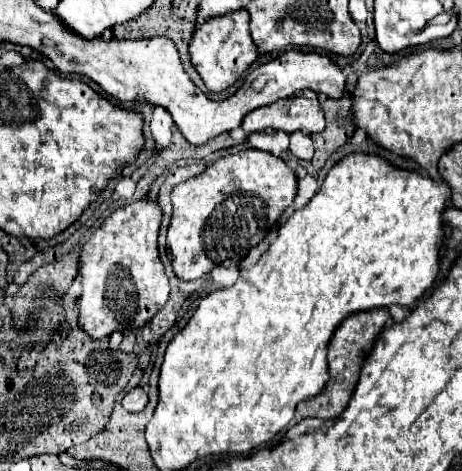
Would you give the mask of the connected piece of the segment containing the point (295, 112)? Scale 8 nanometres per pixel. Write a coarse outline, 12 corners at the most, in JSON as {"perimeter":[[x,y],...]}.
{"perimeter":[[313,91],[253,109],[245,135],[275,129],[321,133],[325,117]]}

